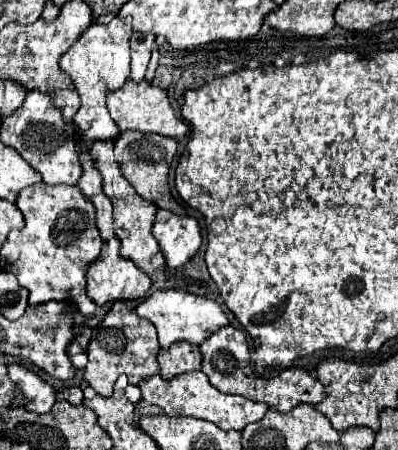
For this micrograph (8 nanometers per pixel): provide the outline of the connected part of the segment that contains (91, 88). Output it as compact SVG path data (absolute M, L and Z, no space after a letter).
M113 18L109 24L91 24L79 36L79 40L61 56L59 68L71 76L75 90L81 98L81 108L75 114L73 122L87 146L91 146L91 142L95 140L115 140L119 134L105 106L105 92L121 88L125 80L129 78L129 58L131 58L129 38L131 34L133 34L131 24L121 18Z

